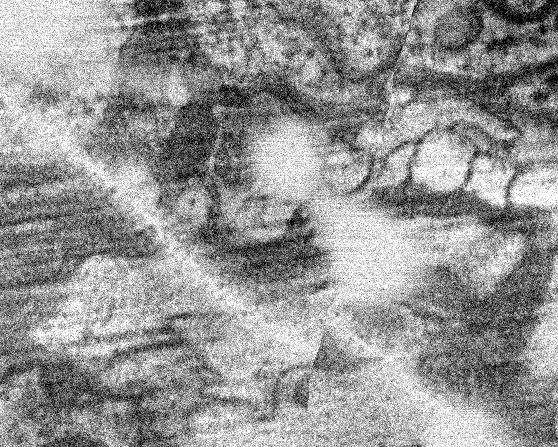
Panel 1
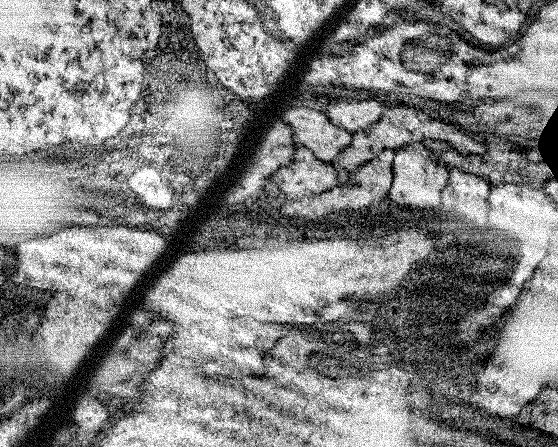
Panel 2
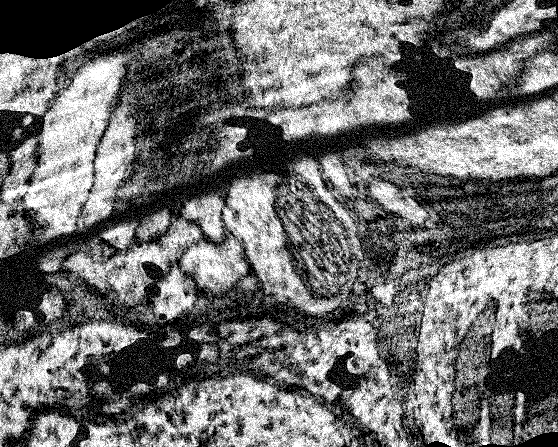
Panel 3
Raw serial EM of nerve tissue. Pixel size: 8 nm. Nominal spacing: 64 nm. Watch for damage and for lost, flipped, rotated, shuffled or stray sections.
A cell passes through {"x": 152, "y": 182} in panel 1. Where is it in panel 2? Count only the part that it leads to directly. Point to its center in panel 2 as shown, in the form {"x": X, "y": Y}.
{"x": 149, "y": 185}

